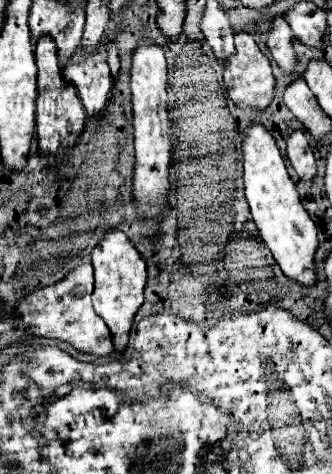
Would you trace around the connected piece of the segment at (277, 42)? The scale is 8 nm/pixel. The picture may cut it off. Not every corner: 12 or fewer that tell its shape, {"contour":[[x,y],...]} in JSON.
{"contour":[[282,16],[270,20],[266,46],[284,72],[294,72],[294,34]]}

